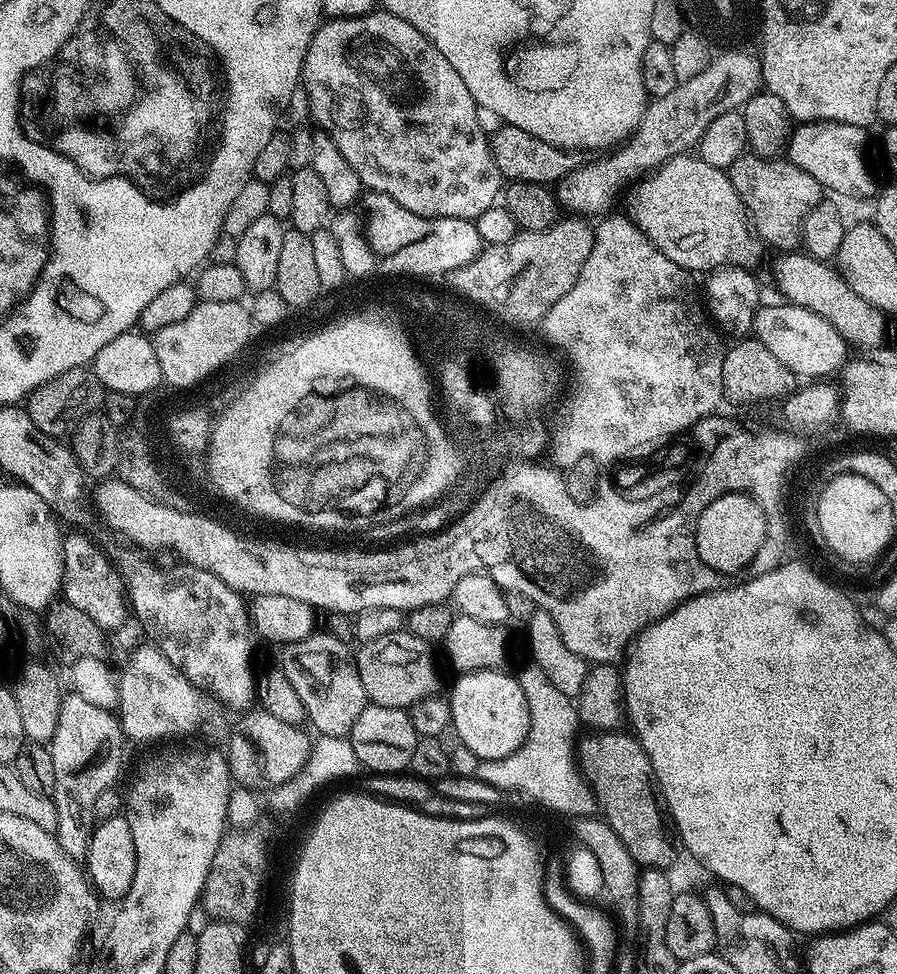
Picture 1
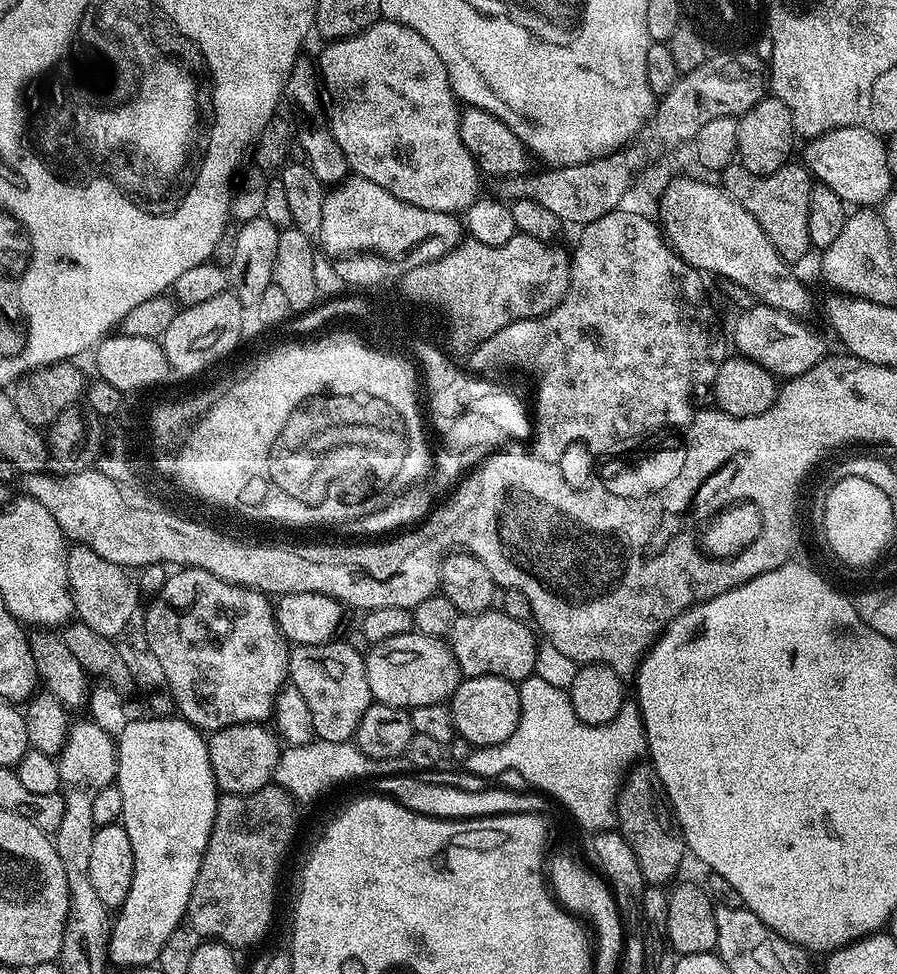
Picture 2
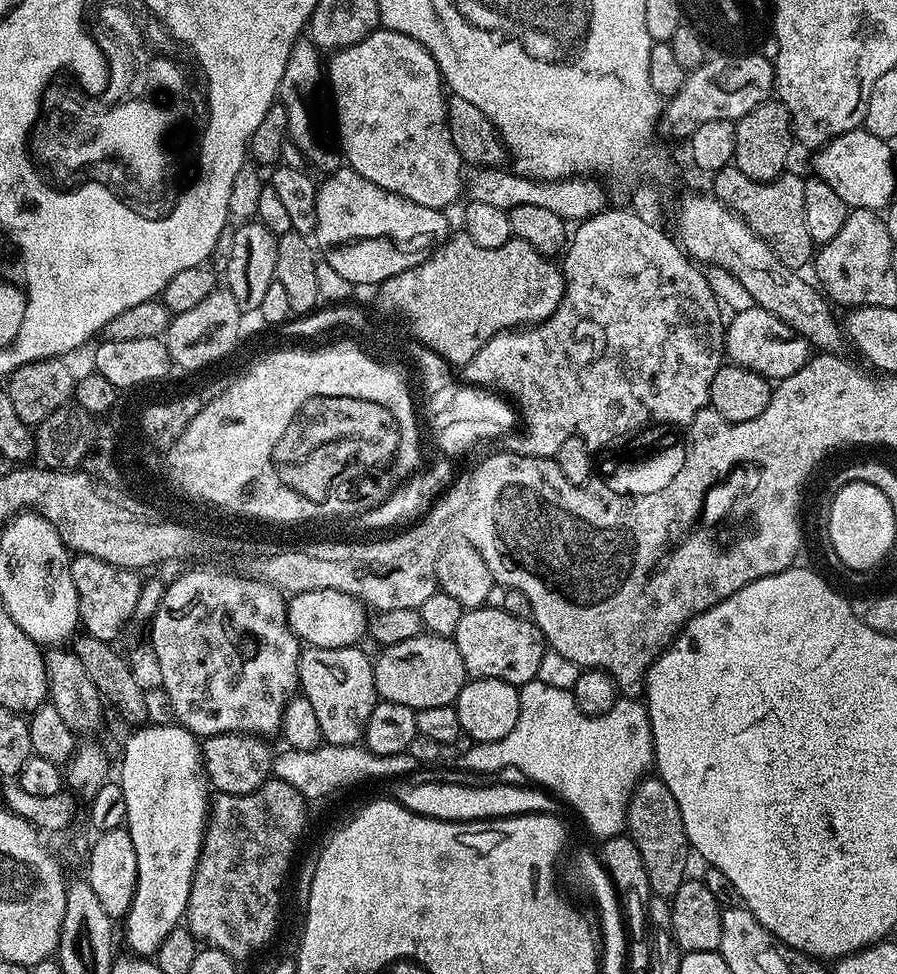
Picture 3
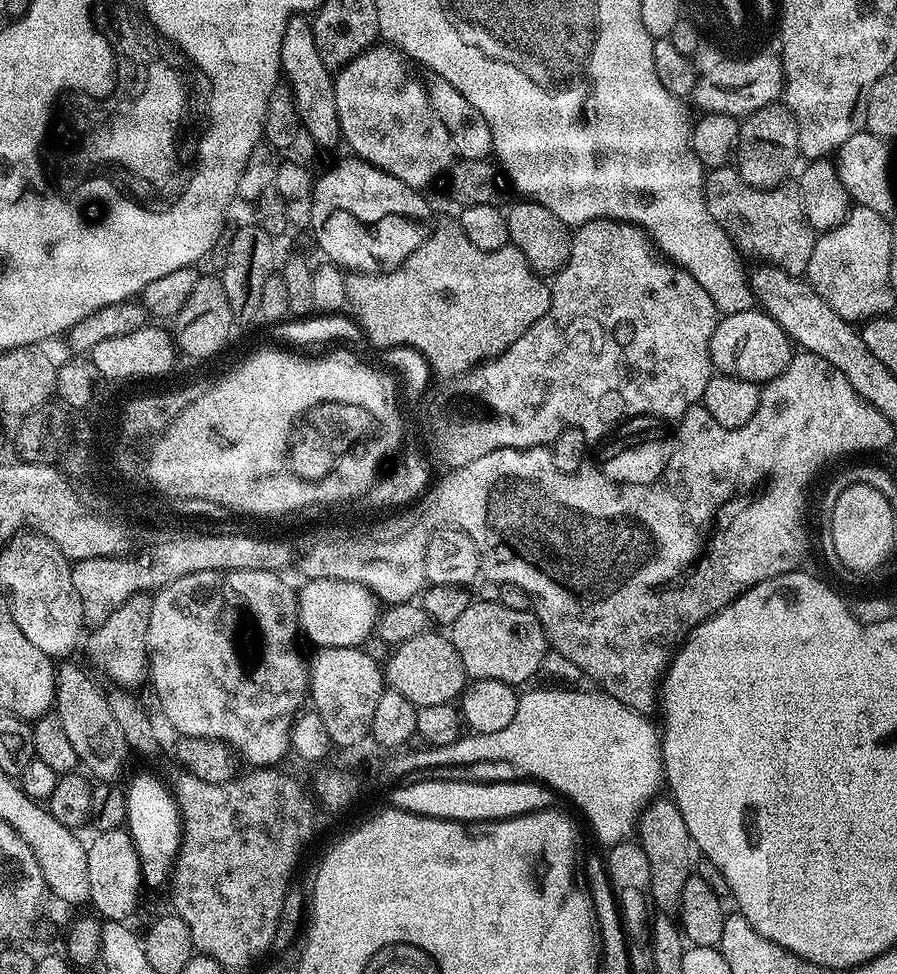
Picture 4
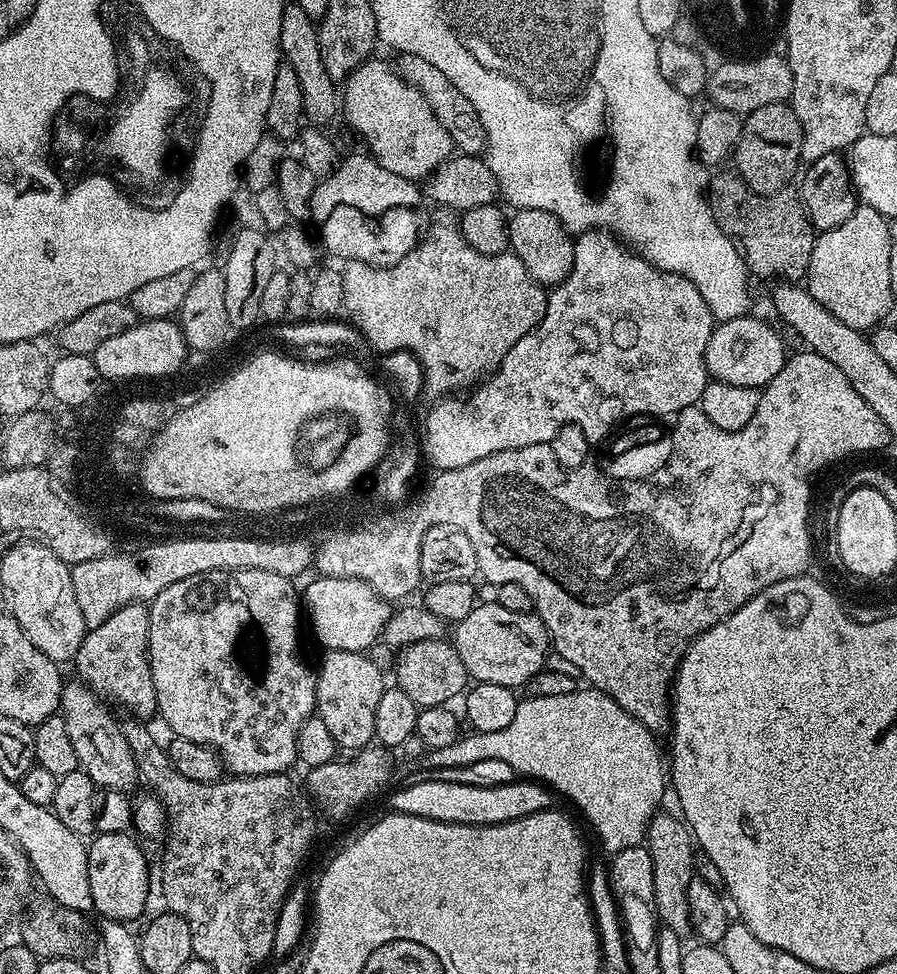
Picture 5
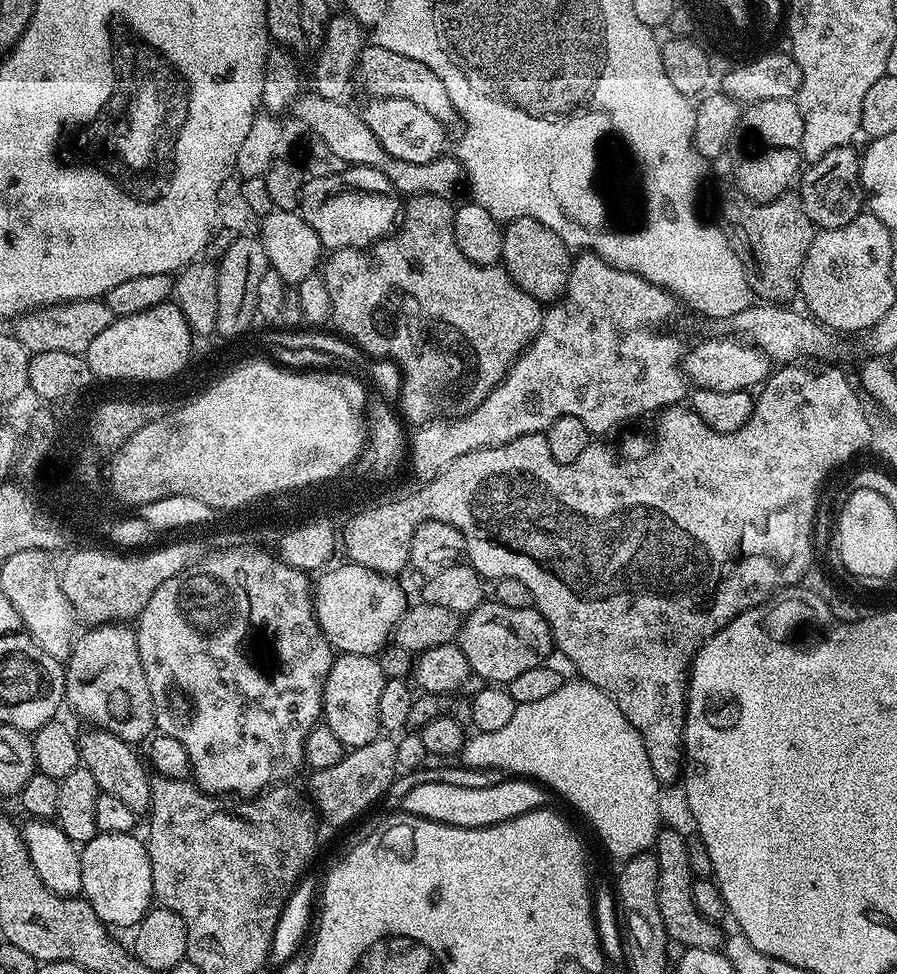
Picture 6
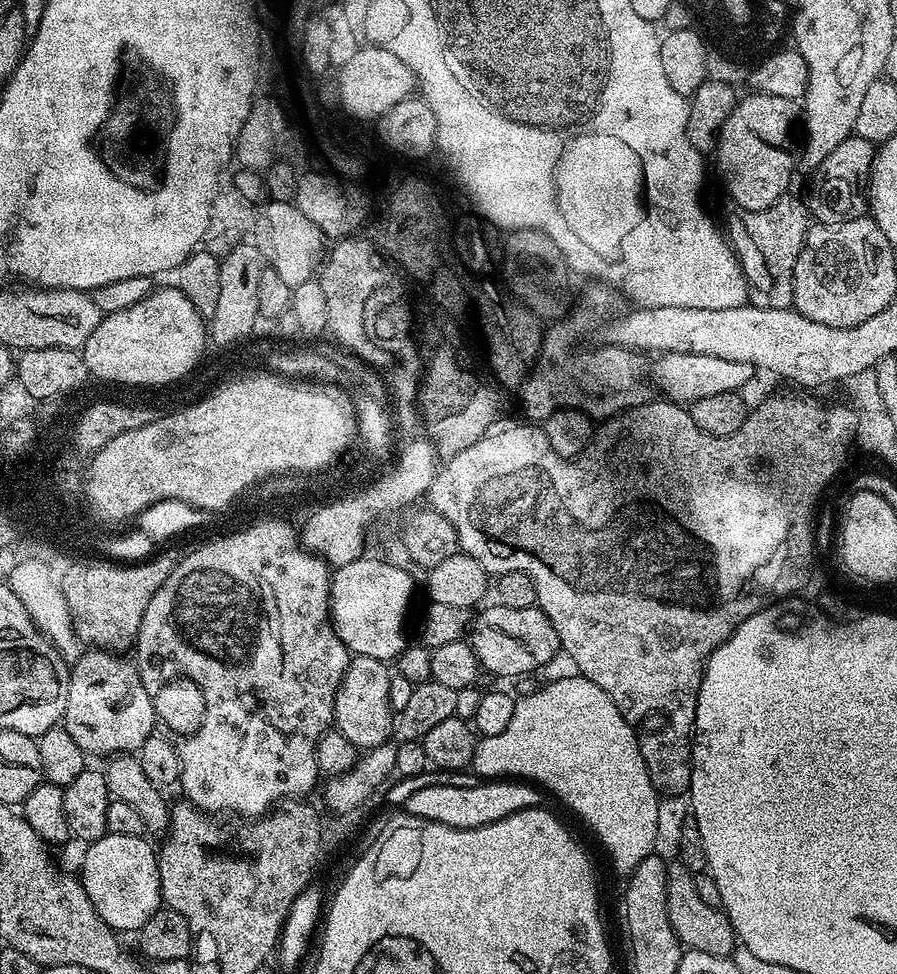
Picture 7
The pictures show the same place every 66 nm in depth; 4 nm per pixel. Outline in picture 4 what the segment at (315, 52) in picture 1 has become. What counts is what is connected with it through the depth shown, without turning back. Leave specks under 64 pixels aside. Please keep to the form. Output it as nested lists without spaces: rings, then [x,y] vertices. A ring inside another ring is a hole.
[[[380,42],[343,65],[335,73],[332,85],[340,135],[346,148],[348,144],[349,150],[352,151],[349,153],[355,159],[373,164],[378,170],[406,182],[406,186],[425,190],[424,188],[430,187],[440,175],[443,177],[452,168],[454,151],[450,134],[435,112],[429,89],[412,73],[412,68],[414,69],[413,61],[404,52],[387,42]]]

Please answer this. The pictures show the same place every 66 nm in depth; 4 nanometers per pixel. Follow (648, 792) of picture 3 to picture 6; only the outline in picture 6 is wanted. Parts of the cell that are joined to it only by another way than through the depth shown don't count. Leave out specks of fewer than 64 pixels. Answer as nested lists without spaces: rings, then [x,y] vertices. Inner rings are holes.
[[[665,827],[656,836],[654,855],[658,862],[658,914],[664,929],[668,931],[668,939],[673,945],[681,944],[681,949],[697,948],[698,950],[719,949],[726,936],[720,933],[721,925],[715,920],[708,920],[698,914],[698,906],[694,906],[692,893],[693,875],[690,868],[688,840],[680,832]]]

